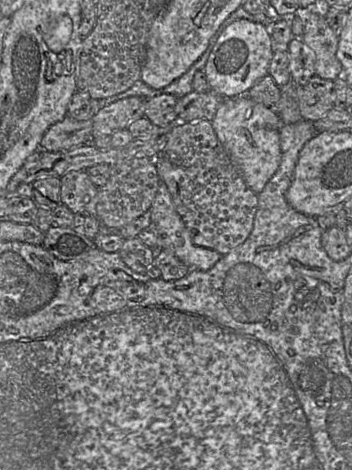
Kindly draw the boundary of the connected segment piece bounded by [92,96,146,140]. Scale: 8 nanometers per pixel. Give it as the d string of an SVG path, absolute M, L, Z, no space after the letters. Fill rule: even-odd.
M131 96L99 109L92 117L92 140L99 136L111 136L115 131L126 129L131 122L144 117L145 101L142 97Z

